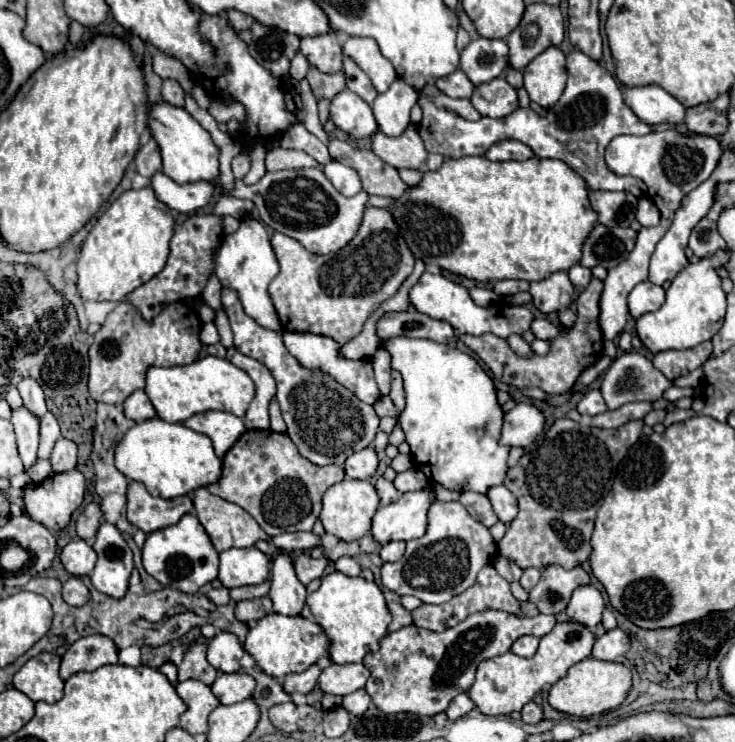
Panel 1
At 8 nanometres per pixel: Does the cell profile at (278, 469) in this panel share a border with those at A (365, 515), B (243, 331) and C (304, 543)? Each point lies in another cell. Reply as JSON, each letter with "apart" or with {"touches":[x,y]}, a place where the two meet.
{"A":{"touches":[323,495]},"B":{"touches":[306,457]},"C":{"touches":[289,532]}}

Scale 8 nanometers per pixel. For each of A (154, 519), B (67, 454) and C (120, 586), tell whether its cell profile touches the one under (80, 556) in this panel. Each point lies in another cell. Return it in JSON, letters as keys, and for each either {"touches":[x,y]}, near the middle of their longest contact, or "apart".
{"A":"apart","B":"apart","C":{"touches":[96,557]}}

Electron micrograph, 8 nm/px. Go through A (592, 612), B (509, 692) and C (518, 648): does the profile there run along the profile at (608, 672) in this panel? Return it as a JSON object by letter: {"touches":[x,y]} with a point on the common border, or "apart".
{"A":"apart","B":{"touches":[567,671]},"C":"apart"}

